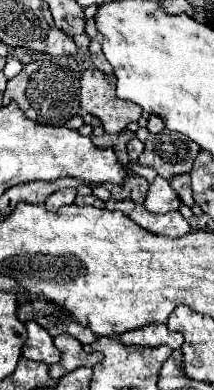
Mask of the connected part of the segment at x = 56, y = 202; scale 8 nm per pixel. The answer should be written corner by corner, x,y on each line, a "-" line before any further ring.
59,189
59,193
51,195
51,197
45,201
45,207
47,207
49,211
57,211
57,209
63,207
63,205
71,205
71,203
75,201
75,197
77,197
77,191
75,191
75,189

